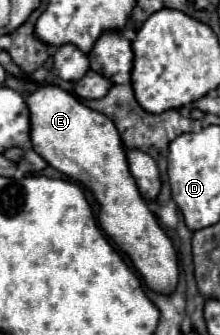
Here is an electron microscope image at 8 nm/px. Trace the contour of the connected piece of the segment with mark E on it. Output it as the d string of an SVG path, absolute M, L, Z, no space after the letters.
M43 84L41 88L33 90L25 102L29 108L29 138L33 150L49 166L95 194L97 202L101 204L101 228L123 252L129 254L149 288L157 292L171 292L179 274L173 242L141 198L113 122L105 118L105 114L87 108L81 100L55 84Z

